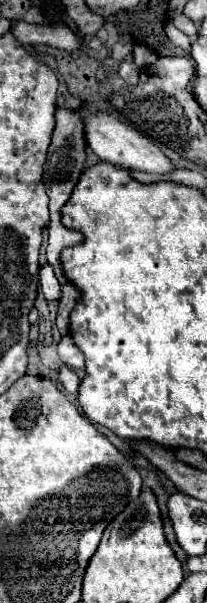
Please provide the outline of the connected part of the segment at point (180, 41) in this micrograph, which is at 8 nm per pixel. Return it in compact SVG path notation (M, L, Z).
M167 23L165 33L167 33L167 37L171 39L171 43L173 43L175 47L181 47L183 51L189 51L189 37L187 37L185 33L181 33L181 31L179 31L175 25Z

